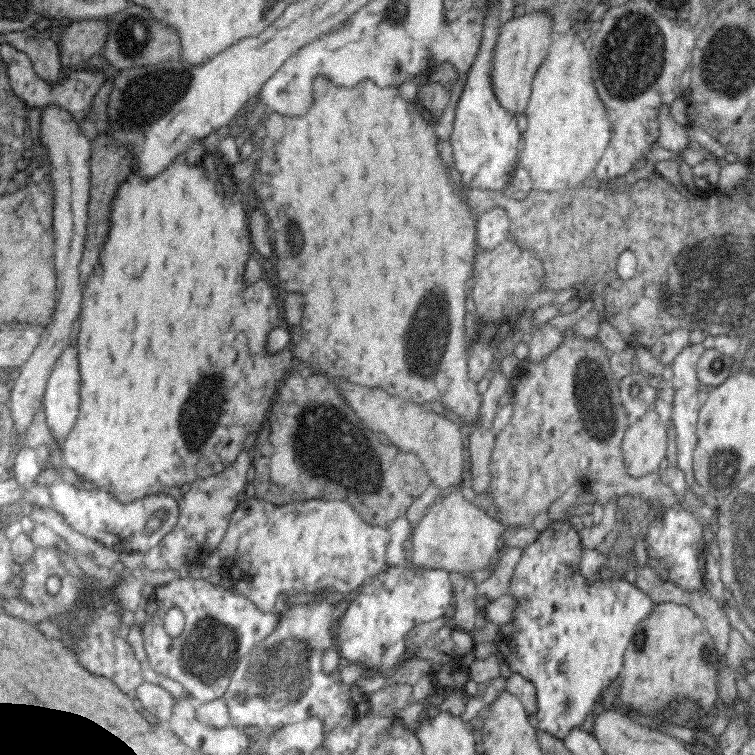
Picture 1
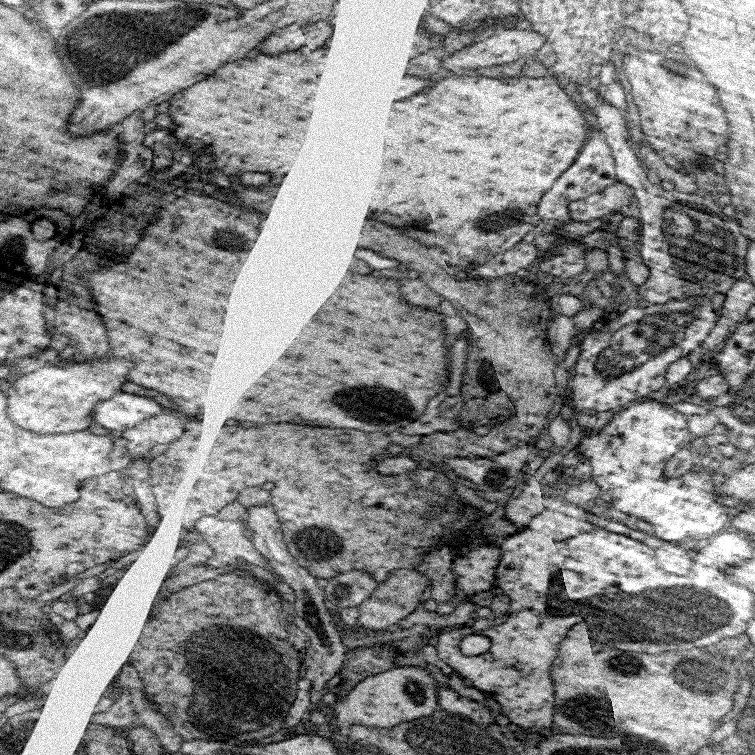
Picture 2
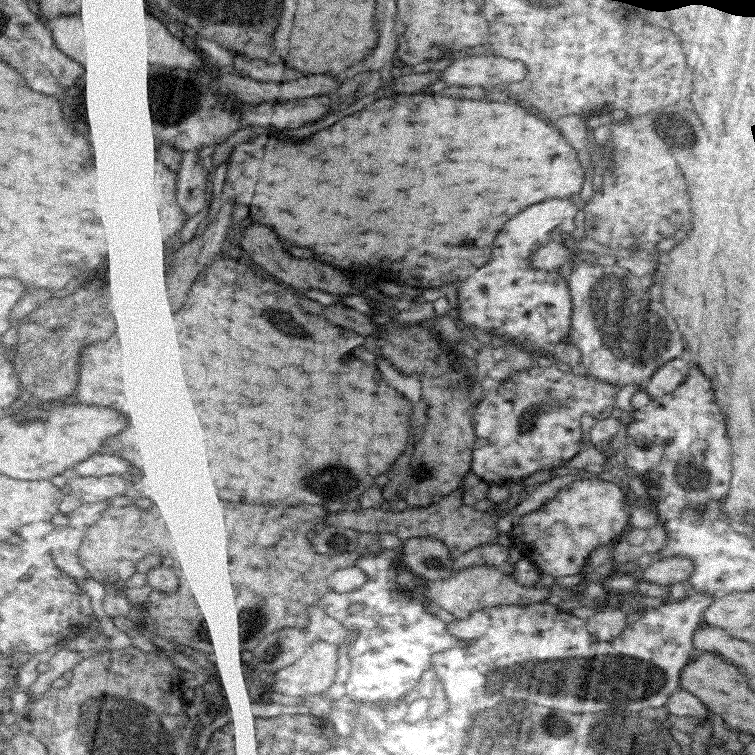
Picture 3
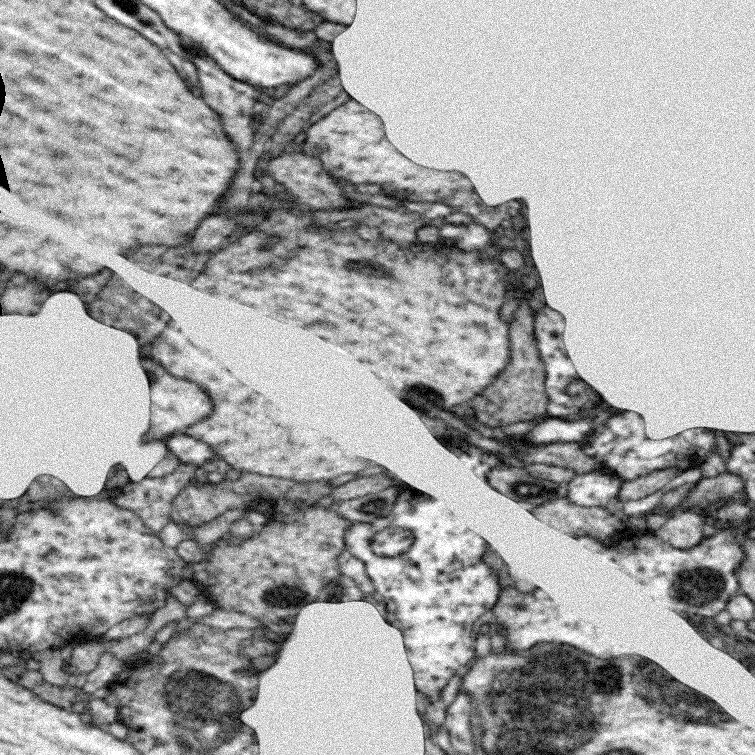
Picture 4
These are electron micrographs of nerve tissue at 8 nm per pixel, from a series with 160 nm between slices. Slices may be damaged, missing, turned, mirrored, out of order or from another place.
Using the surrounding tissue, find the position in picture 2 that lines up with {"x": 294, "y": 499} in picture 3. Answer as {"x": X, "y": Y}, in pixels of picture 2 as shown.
{"x": 345, "y": 428}

